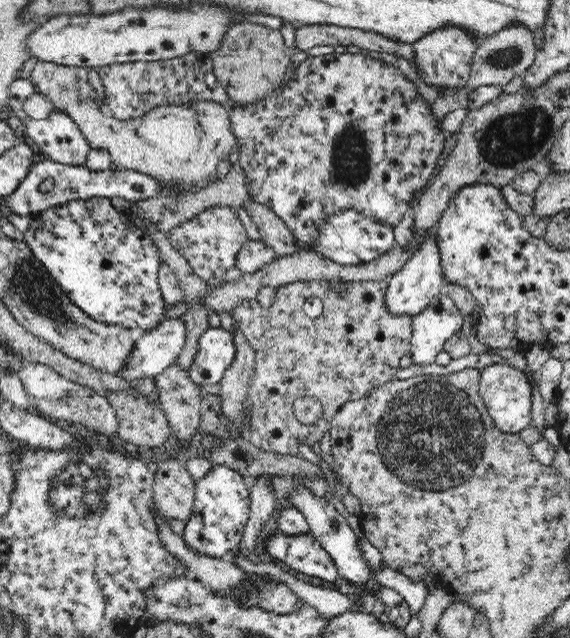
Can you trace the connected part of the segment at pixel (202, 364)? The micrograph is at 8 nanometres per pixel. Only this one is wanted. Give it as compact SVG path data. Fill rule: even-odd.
M210 327L199 337L197 353L188 369L189 377L201 387L219 383L234 357L235 344L231 331Z

